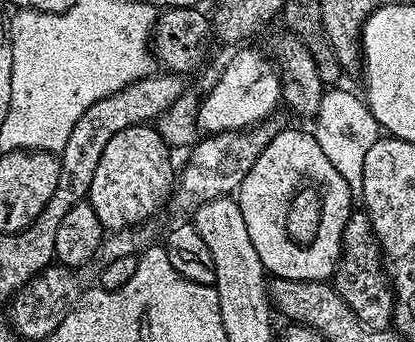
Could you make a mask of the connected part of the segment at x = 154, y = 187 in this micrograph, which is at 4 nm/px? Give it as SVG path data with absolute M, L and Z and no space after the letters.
M154 125L120 129L100 156L96 174L92 177L92 189L88 201L96 209L103 228L111 232L124 227L138 227L150 219L162 206L167 206L176 183L176 167L170 160L172 148L164 141L162 132Z

